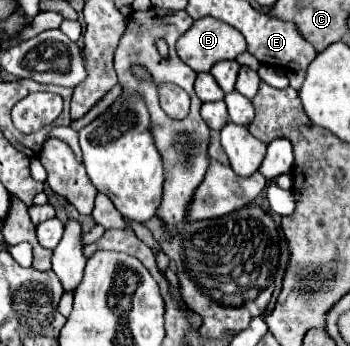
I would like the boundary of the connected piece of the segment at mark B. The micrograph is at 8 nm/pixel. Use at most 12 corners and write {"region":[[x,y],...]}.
{"region":[[201,18],[177,54],[195,72],[245,52],[233,26]]}

